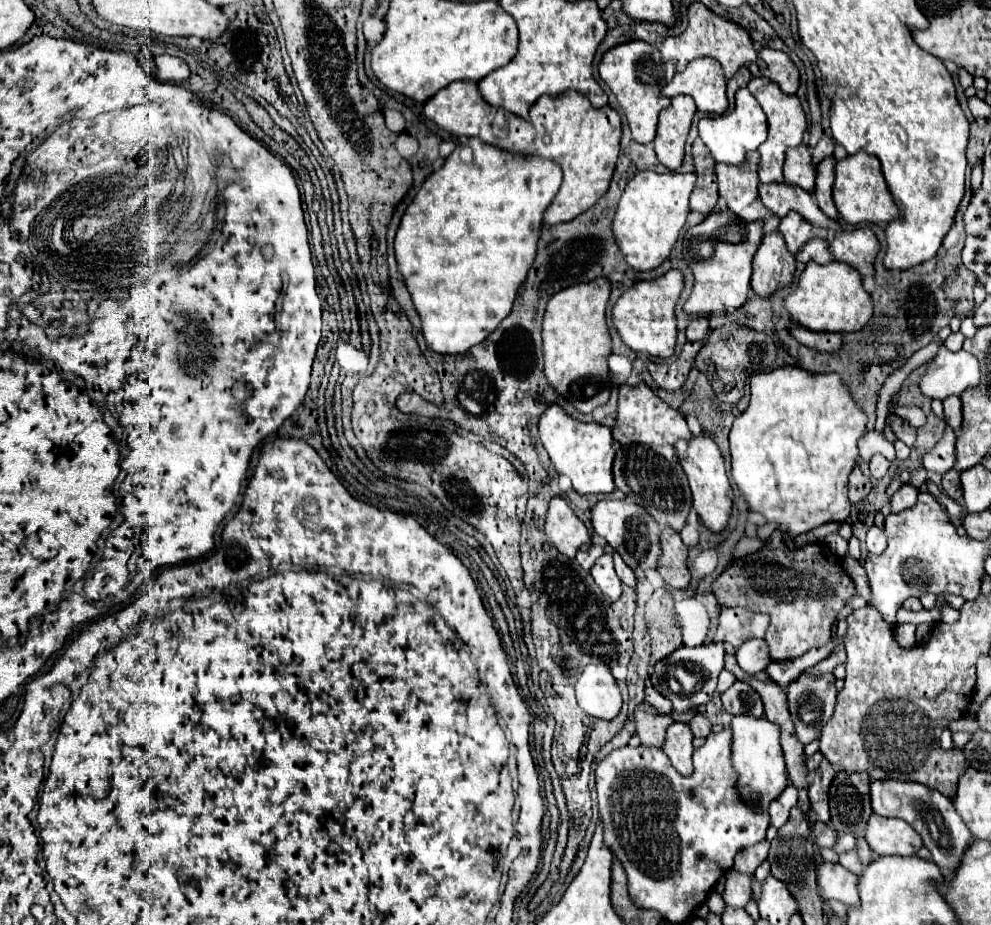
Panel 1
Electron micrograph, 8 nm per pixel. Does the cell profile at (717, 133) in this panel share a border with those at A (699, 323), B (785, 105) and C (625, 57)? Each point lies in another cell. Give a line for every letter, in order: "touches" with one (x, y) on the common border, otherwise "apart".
A: apart
B: touches (763, 112)
C: apart

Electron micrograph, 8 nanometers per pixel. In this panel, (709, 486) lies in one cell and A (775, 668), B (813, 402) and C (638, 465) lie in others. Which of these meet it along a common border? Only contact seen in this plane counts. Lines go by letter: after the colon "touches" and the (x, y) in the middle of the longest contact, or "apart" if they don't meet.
A: apart
B: touches (731, 479)
C: touches (683, 469)

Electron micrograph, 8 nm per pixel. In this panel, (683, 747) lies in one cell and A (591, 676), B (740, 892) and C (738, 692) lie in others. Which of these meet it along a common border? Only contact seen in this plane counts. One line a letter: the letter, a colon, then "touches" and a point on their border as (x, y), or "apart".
A: apart
B: apart
C: apart

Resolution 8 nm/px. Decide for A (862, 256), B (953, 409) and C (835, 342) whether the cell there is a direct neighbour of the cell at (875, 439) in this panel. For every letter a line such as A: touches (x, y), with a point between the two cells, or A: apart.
A: apart
B: apart
C: apart

